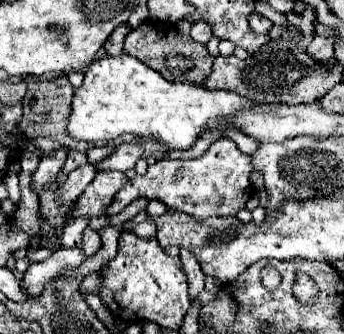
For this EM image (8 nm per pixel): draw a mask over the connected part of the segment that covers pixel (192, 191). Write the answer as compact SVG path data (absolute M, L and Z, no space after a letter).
M219 139L215 141L205 155L191 159L191 161L171 161L161 159L155 165L147 169L143 177L133 177L127 181L127 185L115 195L111 207L107 209L107 215L121 213L131 201L137 197L147 199L159 199L171 209L179 209L187 215L193 215L197 219L207 217L235 217L241 209L245 209L247 199L251 197L251 157L241 153L239 147L231 139Z

